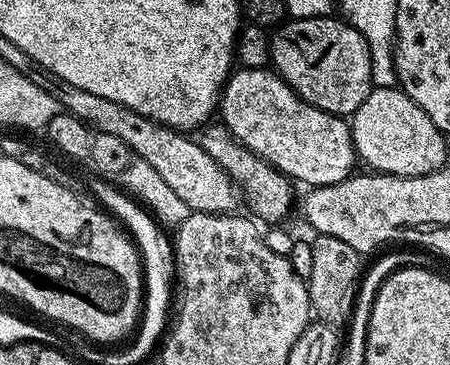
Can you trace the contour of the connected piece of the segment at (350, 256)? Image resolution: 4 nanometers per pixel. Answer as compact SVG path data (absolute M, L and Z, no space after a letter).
M316 234L314 238L310 240L310 245L313 249L313 270L305 280L309 301L311 302L311 310L318 322L327 323L331 327L339 329L342 328L343 322L344 326L352 318L357 302L357 292L361 286L361 276L365 271L364 256L357 249L353 249L353 245L345 245L345 241L340 241L338 237Z

